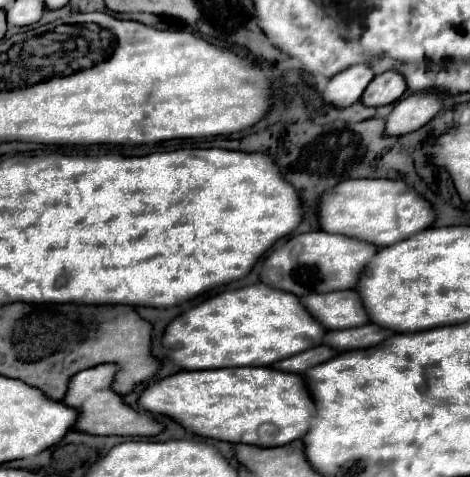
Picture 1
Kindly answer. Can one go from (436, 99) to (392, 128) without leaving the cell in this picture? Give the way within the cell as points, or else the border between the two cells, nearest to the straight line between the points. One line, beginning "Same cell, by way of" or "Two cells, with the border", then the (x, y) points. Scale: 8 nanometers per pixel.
Same cell, by way of (410, 107)

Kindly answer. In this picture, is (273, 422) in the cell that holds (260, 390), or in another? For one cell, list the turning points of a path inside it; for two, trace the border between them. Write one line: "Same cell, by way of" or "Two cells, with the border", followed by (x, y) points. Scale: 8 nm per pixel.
Same cell, by way of (276, 403)

